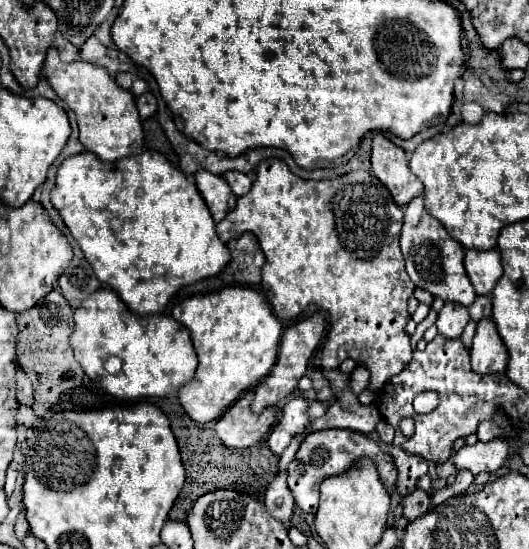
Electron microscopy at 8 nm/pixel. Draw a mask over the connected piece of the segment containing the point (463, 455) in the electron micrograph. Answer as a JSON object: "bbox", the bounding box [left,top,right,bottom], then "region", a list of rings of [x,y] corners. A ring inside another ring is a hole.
{"bbox":[454,438,508,474],"region":[[[494,438],[490,442],[476,442],[474,446],[462,446],[454,454],[454,464],[458,470],[470,470],[472,474],[496,472],[508,456],[508,440]]]}

